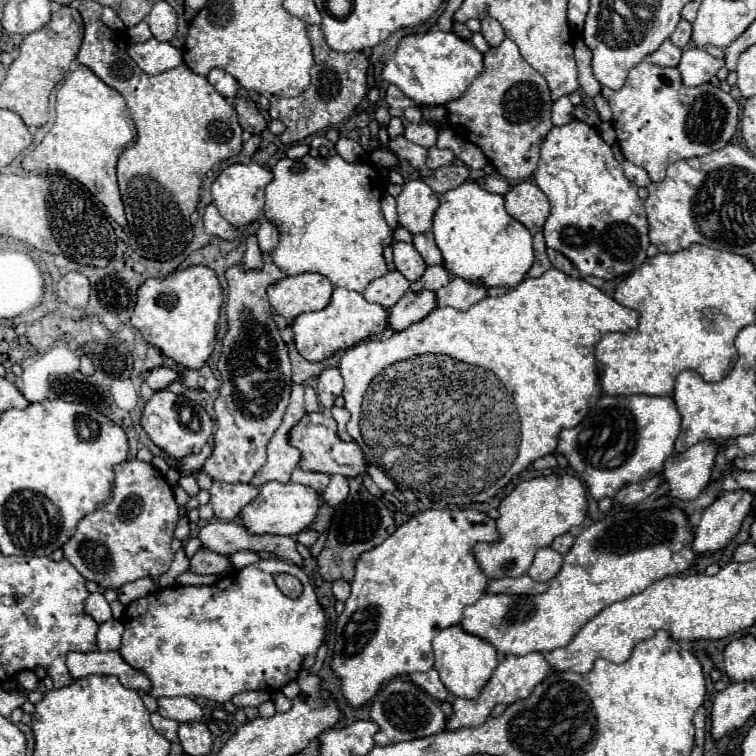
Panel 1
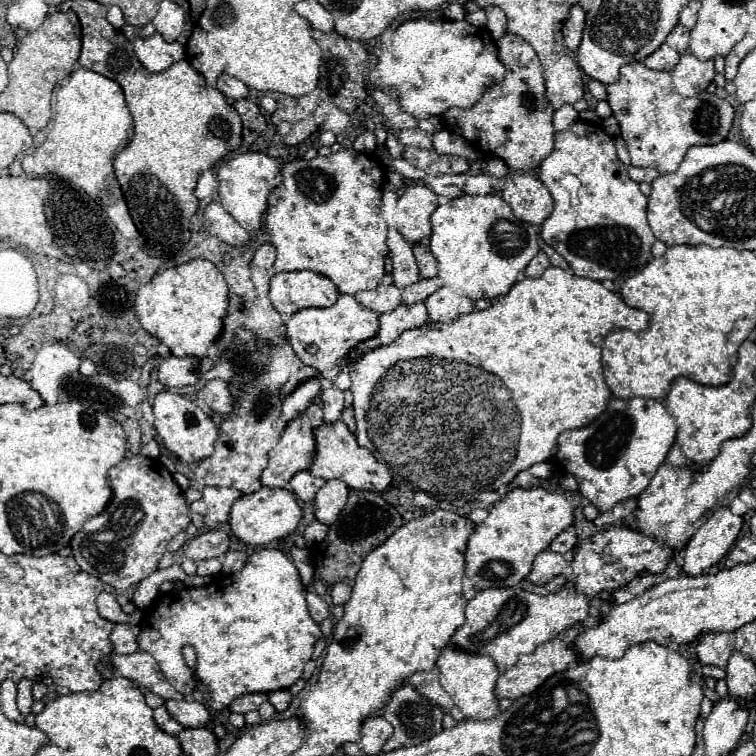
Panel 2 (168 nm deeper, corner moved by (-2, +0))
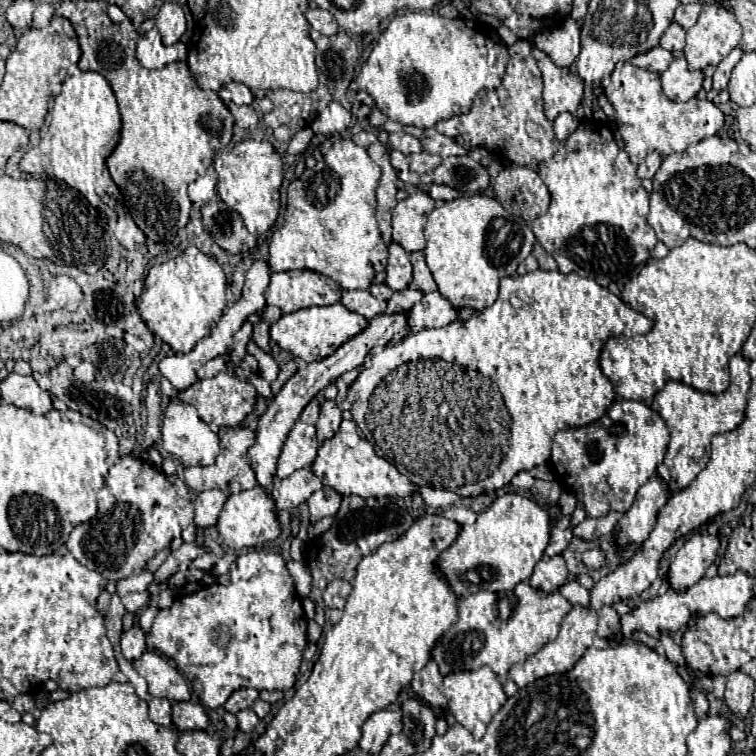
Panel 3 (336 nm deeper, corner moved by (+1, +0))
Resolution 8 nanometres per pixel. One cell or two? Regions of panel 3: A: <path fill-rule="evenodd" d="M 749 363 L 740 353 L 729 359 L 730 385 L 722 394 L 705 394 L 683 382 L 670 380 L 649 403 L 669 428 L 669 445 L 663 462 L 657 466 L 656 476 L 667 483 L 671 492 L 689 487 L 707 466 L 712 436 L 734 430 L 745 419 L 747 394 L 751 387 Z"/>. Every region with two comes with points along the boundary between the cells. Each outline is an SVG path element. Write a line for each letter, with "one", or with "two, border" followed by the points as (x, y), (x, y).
A: one

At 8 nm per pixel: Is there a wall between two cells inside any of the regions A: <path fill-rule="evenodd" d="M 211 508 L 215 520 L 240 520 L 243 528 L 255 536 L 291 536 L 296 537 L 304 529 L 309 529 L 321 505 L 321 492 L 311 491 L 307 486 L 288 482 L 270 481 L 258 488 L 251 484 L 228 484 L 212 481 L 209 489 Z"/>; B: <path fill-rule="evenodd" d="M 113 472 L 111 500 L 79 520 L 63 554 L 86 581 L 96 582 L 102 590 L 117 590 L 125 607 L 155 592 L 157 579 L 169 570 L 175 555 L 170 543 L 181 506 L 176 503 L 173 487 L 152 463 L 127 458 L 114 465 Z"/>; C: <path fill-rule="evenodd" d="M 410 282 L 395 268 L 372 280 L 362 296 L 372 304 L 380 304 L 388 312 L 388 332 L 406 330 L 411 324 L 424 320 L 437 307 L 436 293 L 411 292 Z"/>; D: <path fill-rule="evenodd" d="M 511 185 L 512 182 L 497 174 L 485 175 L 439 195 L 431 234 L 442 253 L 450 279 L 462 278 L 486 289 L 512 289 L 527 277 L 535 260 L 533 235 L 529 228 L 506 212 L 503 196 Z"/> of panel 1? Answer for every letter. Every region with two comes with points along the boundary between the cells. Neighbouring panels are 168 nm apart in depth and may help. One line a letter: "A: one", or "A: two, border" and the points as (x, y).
A: two, border (258, 488), (256, 495), (239, 512), (239, 519)
B: two, border (155, 581), (149, 575), (146, 575), (124, 583), (118, 590)
C: two, border (409, 291), (406, 291), (396, 303), (388, 308)
D: two, border (475, 181), (488, 191), (498, 193), (502, 197)

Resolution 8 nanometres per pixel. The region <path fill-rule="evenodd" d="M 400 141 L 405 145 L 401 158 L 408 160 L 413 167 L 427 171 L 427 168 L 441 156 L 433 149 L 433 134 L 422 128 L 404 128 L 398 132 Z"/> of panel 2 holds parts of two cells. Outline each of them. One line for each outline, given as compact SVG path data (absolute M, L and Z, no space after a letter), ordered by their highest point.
M404 128L398 132L402 144L425 149L433 149L433 134L422 128Z
M405 145L401 154L401 158L408 160L409 164L413 164L413 167L418 167L425 171L427 171L427 168L440 156L441 154L434 149L425 149L408 145Z

